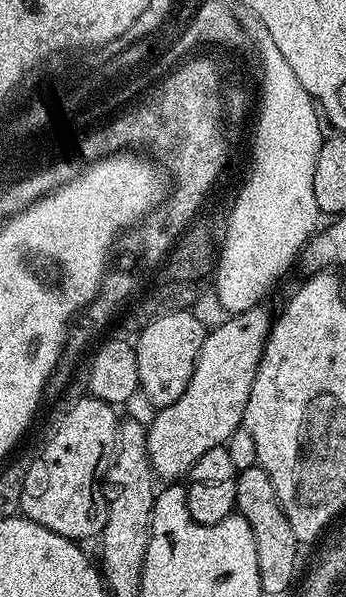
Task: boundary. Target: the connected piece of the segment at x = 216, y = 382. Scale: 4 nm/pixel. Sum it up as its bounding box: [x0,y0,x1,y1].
[147,307,271,483]

